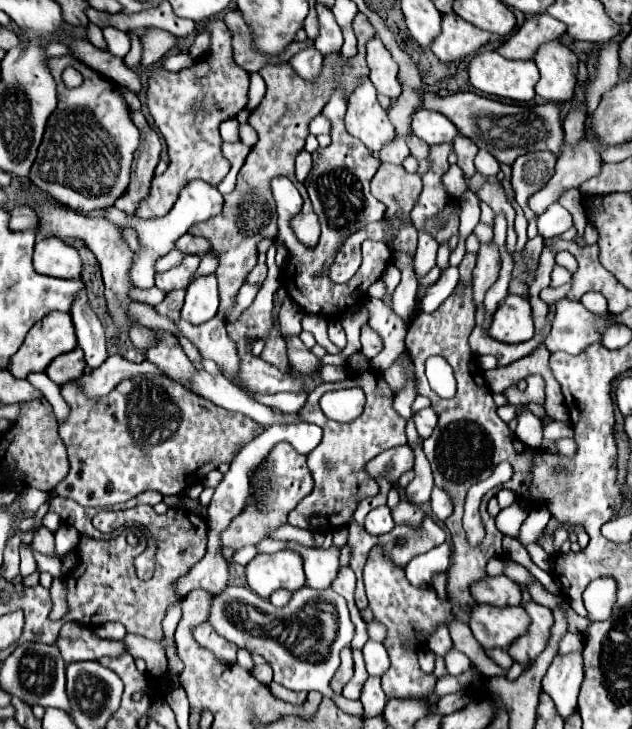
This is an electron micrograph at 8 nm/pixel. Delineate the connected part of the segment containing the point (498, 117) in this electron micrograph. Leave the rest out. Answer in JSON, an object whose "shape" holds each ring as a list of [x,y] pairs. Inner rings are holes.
{"shape":[[[423,92],[421,108],[441,112],[447,116],[457,130],[473,140],[479,150],[487,150],[499,162],[511,166],[523,154],[537,150],[551,150],[559,156],[563,144],[563,128],[559,120],[559,106],[547,104],[507,104],[499,100],[489,100],[473,92],[455,92],[449,96],[439,96],[433,92]]]}

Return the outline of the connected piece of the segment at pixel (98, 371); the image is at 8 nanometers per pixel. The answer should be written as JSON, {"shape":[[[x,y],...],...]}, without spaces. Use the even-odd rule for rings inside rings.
{"shape":[[[109,356],[103,366],[95,368],[91,372],[83,372],[83,376],[79,376],[79,380],[73,380],[73,382],[79,384],[87,392],[87,396],[105,396],[121,380],[131,378],[141,372],[161,374],[161,370],[155,368],[153,364],[149,364],[147,360],[141,364],[133,364],[121,356]]]}

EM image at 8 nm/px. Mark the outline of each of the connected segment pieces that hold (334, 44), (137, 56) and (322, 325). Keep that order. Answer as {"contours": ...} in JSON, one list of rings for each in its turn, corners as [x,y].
{"contours":[[[[317,4],[317,14],[319,14],[319,36],[315,38],[315,46],[317,46],[317,50],[321,50],[323,56],[327,56],[341,48],[343,36],[341,36],[341,28],[337,26],[335,16],[329,8]]],[[[131,34],[129,38],[131,38],[131,50],[129,50],[129,54],[125,56],[125,64],[131,66],[131,68],[137,68],[137,66],[141,64],[143,48],[141,48],[141,42],[139,42],[139,38],[137,38],[135,34]]],[[[305,314],[303,316],[303,330],[311,332],[317,344],[321,344],[329,354],[341,354],[341,350],[327,338],[327,320],[319,314]]]]}

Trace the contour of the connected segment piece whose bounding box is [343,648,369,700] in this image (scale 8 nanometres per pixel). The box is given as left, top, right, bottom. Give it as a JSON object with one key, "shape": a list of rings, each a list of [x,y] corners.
{"shape":[[[353,648],[353,660],[355,660],[355,674],[353,678],[345,684],[343,688],[343,696],[349,700],[359,700],[361,696],[361,688],[365,684],[365,680],[369,678],[367,670],[365,670],[365,662],[363,662],[363,652],[359,648]]]}

